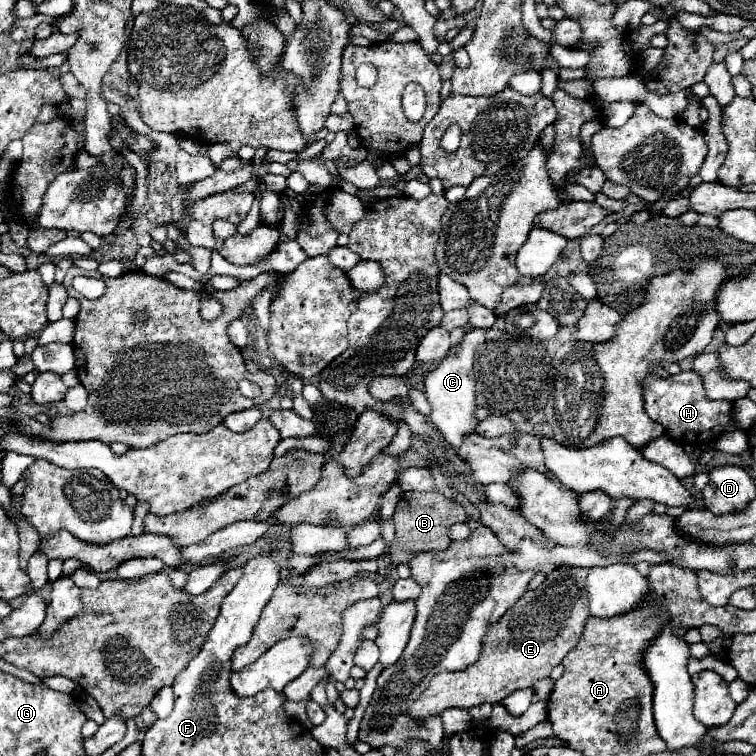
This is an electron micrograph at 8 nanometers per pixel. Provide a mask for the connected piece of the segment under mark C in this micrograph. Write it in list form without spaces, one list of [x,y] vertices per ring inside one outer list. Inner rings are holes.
[[[473,329],[473,331],[467,331],[465,337],[455,343],[449,353],[439,361],[439,365],[429,371],[425,375],[425,381],[423,381],[423,391],[425,391],[425,397],[431,405],[431,413],[429,413],[429,419],[431,423],[441,431],[441,435],[445,437],[445,441],[451,445],[451,447],[459,447],[461,445],[461,439],[467,435],[467,433],[473,433],[475,431],[475,425],[479,423],[475,417],[473,417],[473,411],[475,411],[475,375],[473,375],[473,355],[477,351],[477,347],[485,341],[485,333],[481,329]]]

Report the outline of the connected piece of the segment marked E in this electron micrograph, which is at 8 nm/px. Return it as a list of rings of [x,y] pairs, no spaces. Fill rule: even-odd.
[[[565,565],[547,573],[545,581],[535,591],[527,591],[505,613],[505,619],[501,619],[501,623],[497,623],[497,627],[489,631],[489,639],[485,639],[485,651],[481,653],[481,659],[477,659],[477,663],[473,663],[473,667],[467,667],[465,671],[435,675],[429,687],[423,691],[423,695],[409,707],[409,715],[423,719],[427,715],[441,713],[447,707],[469,709],[481,703],[501,703],[509,693],[517,689],[527,689],[535,681],[549,677],[551,669],[563,661],[563,657],[571,651],[571,647],[579,641],[583,633],[587,619],[587,589],[585,589],[587,573],[589,569],[585,567],[565,567]]]

